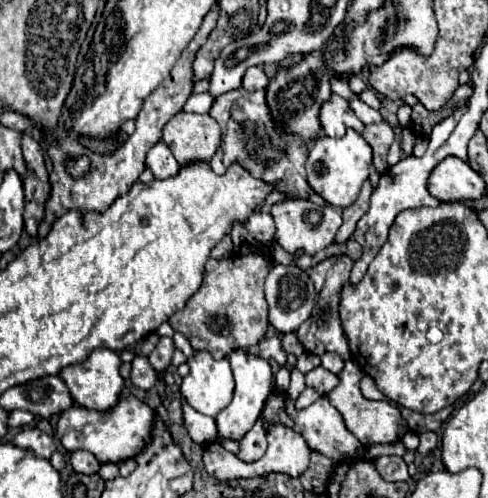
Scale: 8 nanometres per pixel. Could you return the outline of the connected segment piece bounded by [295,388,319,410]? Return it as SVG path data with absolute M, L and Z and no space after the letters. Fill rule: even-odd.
M305 388L305 390L303 390L303 394L297 398L295 406L297 406L297 410L303 410L303 408L311 406L311 404L313 404L317 398L319 398L319 394L317 394L315 390L311 390L311 388Z

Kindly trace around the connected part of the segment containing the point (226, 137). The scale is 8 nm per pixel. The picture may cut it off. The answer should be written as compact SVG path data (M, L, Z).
M243 88L231 90L227 94L221 94L215 98L209 116L213 116L219 126L221 126L221 146L217 148L215 156L211 158L211 168L217 174L225 174L225 170L233 164L239 162L245 170L249 170L255 178L261 178L265 182L275 182L279 180L279 190L281 192L291 192L293 198L307 198L309 196L309 184L305 178L305 160L307 160L307 144L293 134L279 134L275 130L275 124L271 120L267 102L265 102L265 90L255 90L255 92L247 92Z

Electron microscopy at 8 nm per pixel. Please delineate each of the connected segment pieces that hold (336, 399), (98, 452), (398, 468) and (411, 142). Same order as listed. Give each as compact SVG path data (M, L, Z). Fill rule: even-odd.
M347 360L345 362L345 368L341 370L339 374L339 386L335 386L327 398L331 404L335 404L335 408L343 414L345 418L345 426L347 430L365 446L371 446L371 444L379 444L379 442L397 442L405 436L405 432L409 430L407 428L407 422L403 420L403 416L399 414L399 410L387 402L387 400L367 400L361 390L359 390L359 380L361 380L363 372L359 370L359 366L353 362L353 360Z
M123 396L111 410L105 412L89 410L83 406L71 406L59 416L57 438L61 440L67 452L87 450L101 464L121 462L127 458L135 458L151 442L153 424L155 424L155 412L145 402L137 400L135 396Z
M381 456L375 460L375 466L379 470L379 474L387 480L387 482L403 482L409 480L409 472L407 472L407 464L401 456Z
M406 127L403 129L402 133L402 149L405 155L411 155L413 152L413 148L416 143L416 135L411 130L411 127Z

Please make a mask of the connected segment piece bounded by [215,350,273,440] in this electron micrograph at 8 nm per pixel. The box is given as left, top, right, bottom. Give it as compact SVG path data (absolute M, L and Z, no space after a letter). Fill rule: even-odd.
M243 350L231 352L229 362L231 362L231 370L235 376L235 394L233 394L233 402L223 412L217 414L215 422L217 422L219 438L241 440L243 434L247 434L247 430L251 430L251 426L259 418L263 404L273 390L273 374L271 374L271 366L267 360L263 360L259 356L249 356Z

